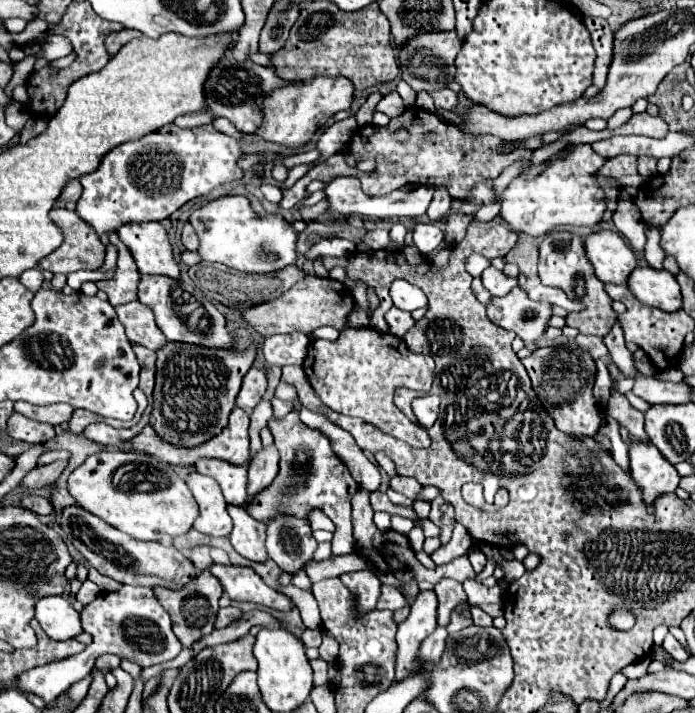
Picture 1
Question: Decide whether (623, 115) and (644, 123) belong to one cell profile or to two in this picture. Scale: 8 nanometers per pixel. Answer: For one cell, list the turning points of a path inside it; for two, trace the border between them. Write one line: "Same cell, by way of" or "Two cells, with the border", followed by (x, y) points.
Two cells, with the border (607, 128), (617, 129), (617, 127), (621, 127), (621, 125), (627, 123), (627, 121), (629, 121), (629, 119), (631, 119), (631, 117), (634, 114)

